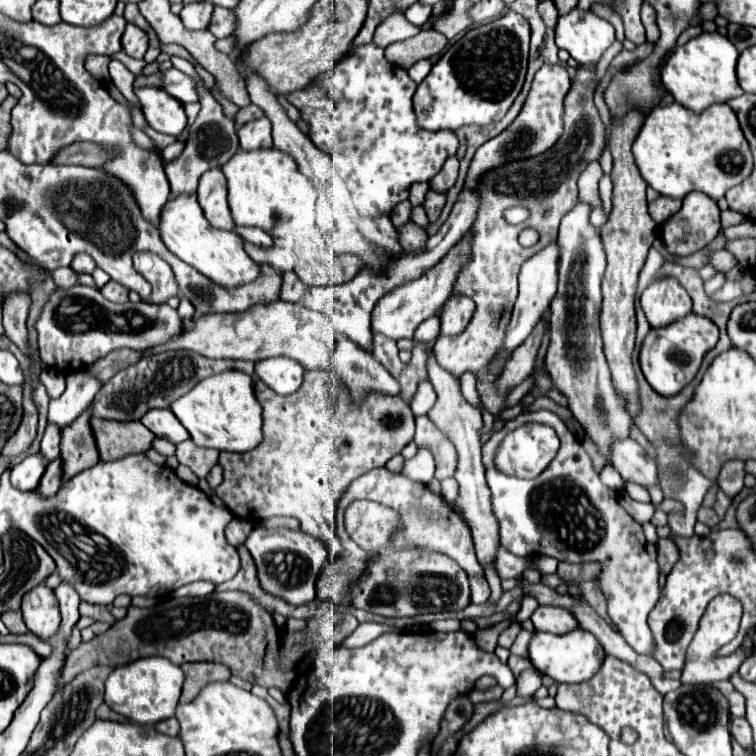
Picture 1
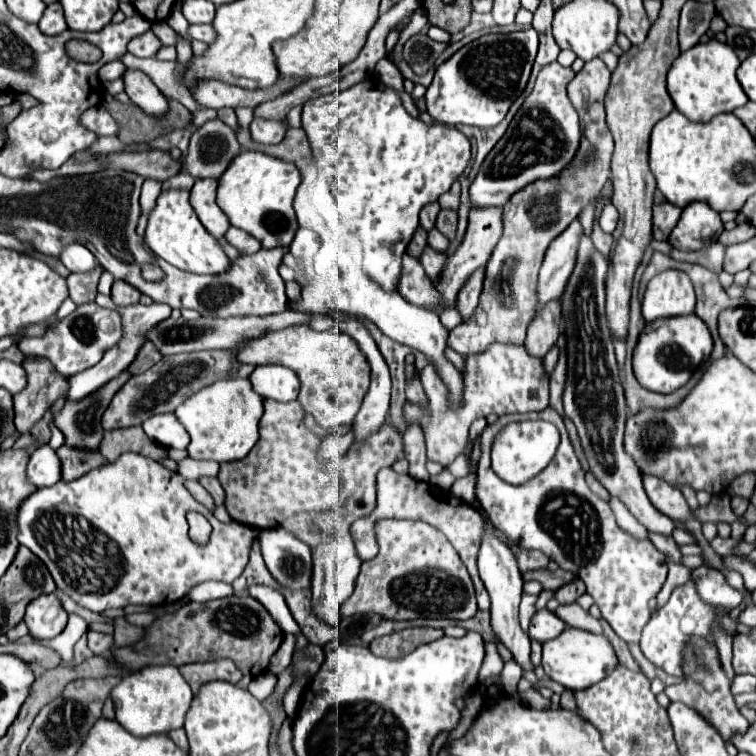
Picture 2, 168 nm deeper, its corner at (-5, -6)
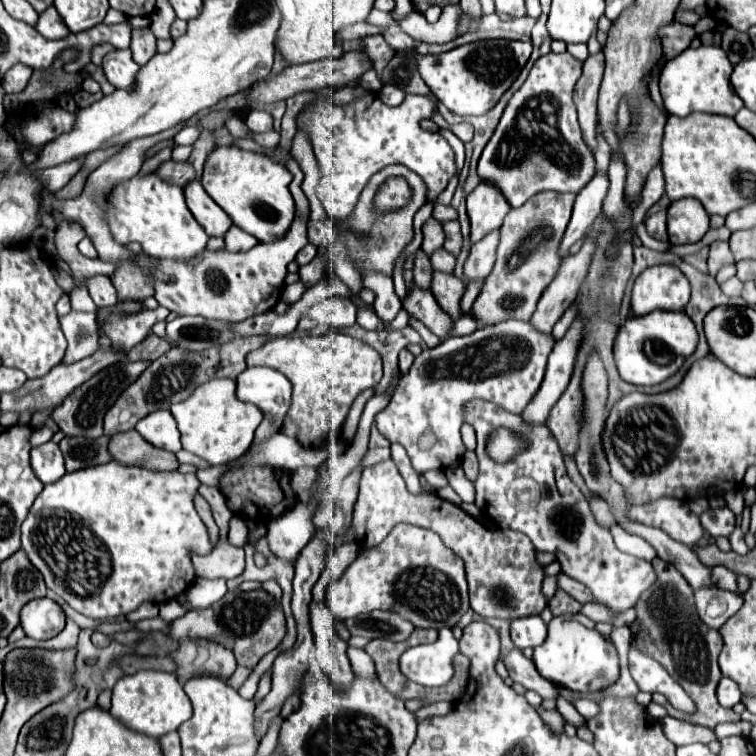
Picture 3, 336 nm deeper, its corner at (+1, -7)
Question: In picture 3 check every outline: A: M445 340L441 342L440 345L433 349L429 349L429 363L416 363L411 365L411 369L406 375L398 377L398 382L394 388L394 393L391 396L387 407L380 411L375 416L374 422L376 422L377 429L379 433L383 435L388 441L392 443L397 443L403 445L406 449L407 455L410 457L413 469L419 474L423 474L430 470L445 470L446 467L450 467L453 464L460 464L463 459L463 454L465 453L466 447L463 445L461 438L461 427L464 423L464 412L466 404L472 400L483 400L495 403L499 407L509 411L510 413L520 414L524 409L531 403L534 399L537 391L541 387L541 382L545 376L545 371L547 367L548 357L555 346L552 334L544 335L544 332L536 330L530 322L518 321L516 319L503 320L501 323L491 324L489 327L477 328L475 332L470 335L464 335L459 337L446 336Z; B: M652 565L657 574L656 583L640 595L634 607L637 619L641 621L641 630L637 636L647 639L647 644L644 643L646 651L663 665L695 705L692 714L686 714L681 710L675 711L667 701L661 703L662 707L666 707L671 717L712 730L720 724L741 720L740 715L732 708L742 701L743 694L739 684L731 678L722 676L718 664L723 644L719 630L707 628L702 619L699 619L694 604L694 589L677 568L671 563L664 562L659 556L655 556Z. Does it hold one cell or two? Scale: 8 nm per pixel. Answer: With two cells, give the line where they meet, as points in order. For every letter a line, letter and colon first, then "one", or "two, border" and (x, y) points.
A: one
B: two, border (722, 676), (716, 686), (716, 699), (721, 705), (731, 708)

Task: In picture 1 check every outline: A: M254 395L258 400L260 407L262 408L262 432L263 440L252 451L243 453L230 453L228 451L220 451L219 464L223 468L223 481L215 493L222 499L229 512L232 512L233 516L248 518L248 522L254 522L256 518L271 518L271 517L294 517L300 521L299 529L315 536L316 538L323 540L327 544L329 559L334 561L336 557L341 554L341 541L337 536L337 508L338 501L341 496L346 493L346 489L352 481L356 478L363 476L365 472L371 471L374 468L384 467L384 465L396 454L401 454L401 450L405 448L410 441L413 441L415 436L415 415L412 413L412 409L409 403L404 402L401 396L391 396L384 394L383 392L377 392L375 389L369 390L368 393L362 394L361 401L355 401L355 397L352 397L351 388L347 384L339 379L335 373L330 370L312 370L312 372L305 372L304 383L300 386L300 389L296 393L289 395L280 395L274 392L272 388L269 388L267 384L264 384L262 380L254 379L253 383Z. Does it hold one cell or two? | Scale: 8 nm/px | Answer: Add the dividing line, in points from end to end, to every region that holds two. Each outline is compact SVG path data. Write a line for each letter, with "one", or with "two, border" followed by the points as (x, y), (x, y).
A: one

